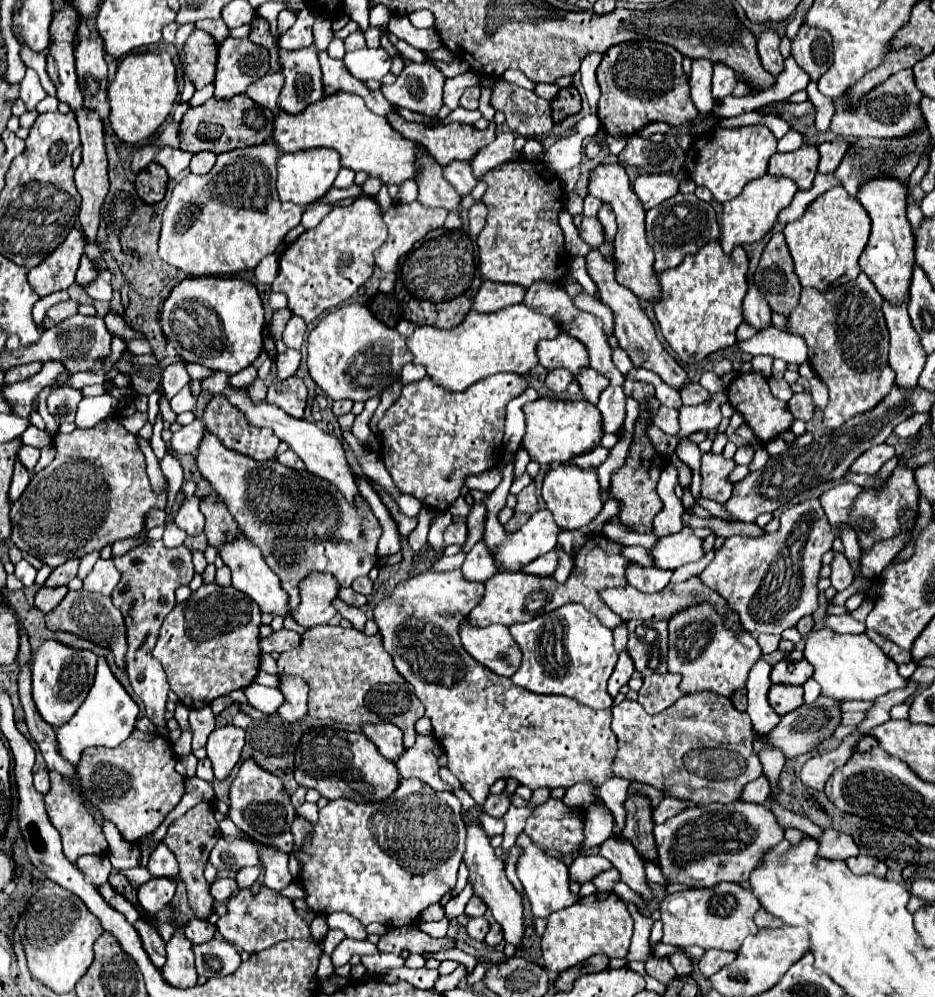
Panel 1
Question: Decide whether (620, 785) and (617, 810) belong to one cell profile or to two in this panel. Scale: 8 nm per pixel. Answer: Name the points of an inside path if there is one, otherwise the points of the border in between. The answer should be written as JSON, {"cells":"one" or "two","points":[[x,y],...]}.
{"cells":"one","points":[[616,808]]}

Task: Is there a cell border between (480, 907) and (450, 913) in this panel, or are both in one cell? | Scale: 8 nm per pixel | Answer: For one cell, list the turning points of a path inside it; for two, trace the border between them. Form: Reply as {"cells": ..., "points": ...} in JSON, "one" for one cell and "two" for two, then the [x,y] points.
{"cells":"two","points":[[464,914],[464,910],[466,909],[466,906],[468,905],[470,898],[472,898],[472,896],[474,895]]}

